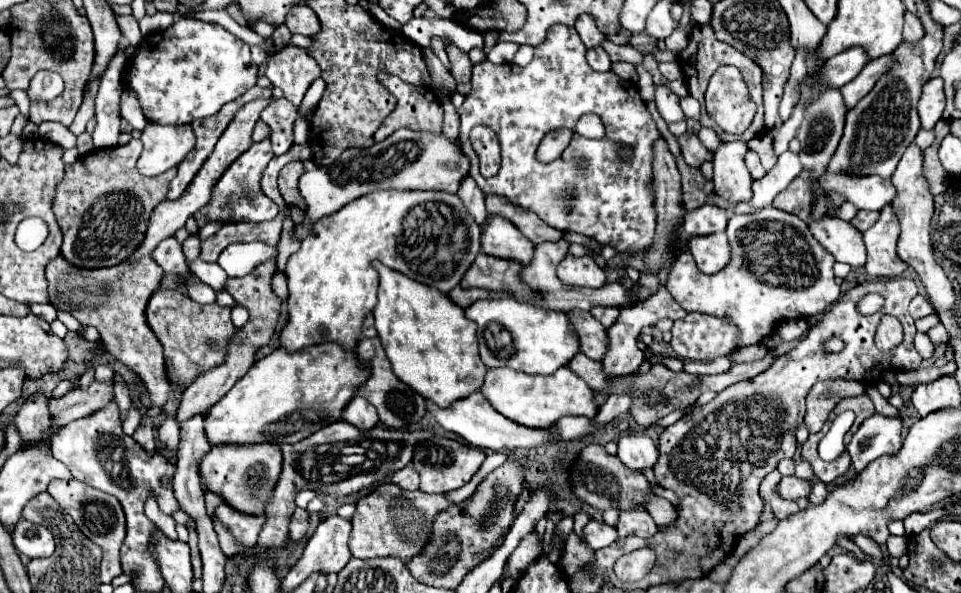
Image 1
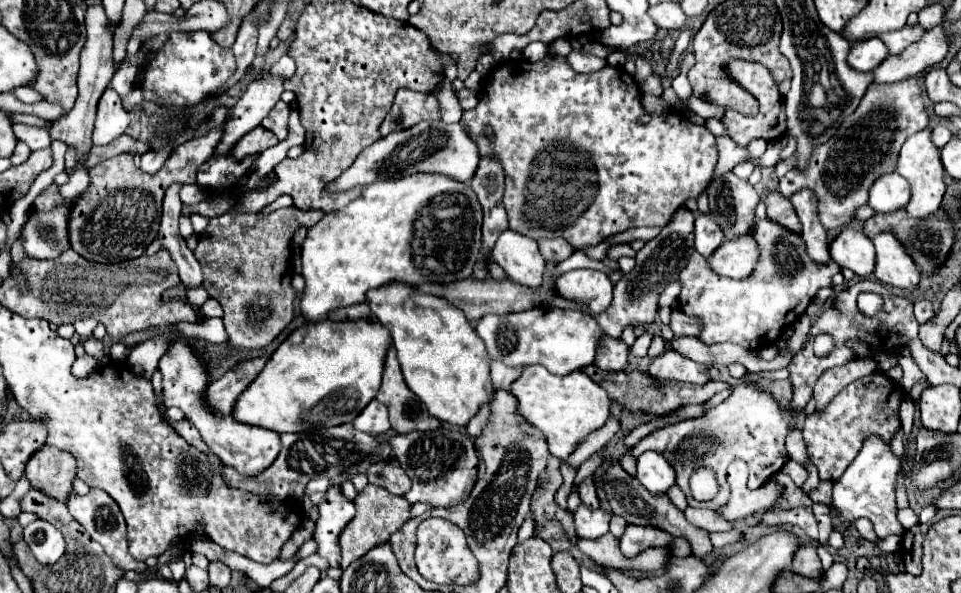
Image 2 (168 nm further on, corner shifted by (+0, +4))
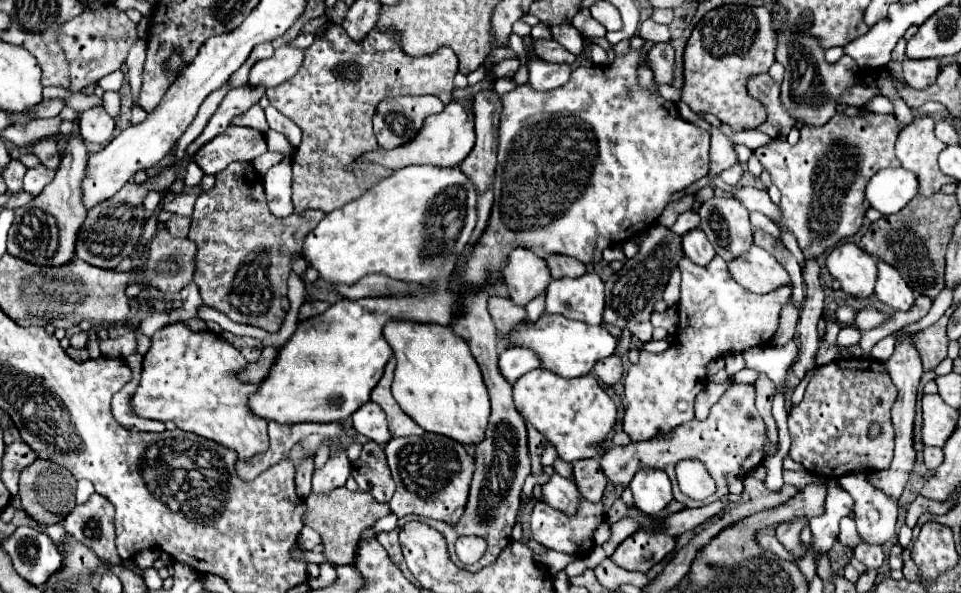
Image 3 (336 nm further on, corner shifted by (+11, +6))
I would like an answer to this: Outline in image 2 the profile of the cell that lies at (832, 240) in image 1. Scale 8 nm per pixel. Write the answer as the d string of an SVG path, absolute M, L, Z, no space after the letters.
M846 227L830 243L830 255L842 269L850 269L862 279L874 273L874 265L876 265L874 245L864 233L852 227Z

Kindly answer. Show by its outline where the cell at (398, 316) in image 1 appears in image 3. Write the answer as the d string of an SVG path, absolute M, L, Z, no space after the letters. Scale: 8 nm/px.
M391 319L383 327L383 337L391 345L393 355L397 359L395 379L393 379L393 397L399 407L425 431L439 433L451 437L459 443L477 443L483 439L489 419L489 395L485 383L481 379L481 371L477 361L471 357L471 349L463 337L455 335L451 325L435 325L435 323L417 323L417 321L399 321Z

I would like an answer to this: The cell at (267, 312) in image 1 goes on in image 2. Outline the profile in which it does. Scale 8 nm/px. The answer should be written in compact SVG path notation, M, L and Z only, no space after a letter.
M234 207L226 213L212 217L206 231L198 235L198 247L194 249L196 259L204 271L204 287L212 299L216 299L224 309L224 325L228 331L228 347L232 349L260 349L272 343L292 321L294 317L294 299L296 291L292 287L292 237L300 227L314 227L324 217L322 211L302 211L298 207L286 207L272 211L268 215L262 213L244 213Z

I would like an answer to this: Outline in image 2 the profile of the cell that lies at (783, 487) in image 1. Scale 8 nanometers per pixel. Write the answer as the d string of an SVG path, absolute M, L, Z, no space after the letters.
M732 461L728 467L728 483L730 483L732 493L730 493L728 503L716 511L726 521L736 521L746 515L764 513L782 497L782 489L774 481L768 481L762 487L752 491L746 487L746 479L744 477L738 479L738 477L740 473L736 473L736 461Z

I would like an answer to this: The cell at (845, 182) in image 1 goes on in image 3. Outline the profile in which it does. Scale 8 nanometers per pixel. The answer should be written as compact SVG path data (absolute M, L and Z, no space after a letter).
M883 169L867 183L867 201L881 215L901 211L917 195L917 177L907 169Z

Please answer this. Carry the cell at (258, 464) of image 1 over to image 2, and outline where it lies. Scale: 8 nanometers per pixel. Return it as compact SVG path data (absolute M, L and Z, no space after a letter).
M176 341L160 359L158 369L162 373L166 407L182 409L186 417L194 423L194 427L200 431L204 443L214 455L224 461L224 465L234 467L244 475L258 475L258 471L264 471L266 467L270 467L270 463L274 463L280 453L280 435L276 431L266 431L262 427L240 423L232 415L218 417L214 413L214 409L206 403L206 387L210 375L204 367L202 355L188 341Z

